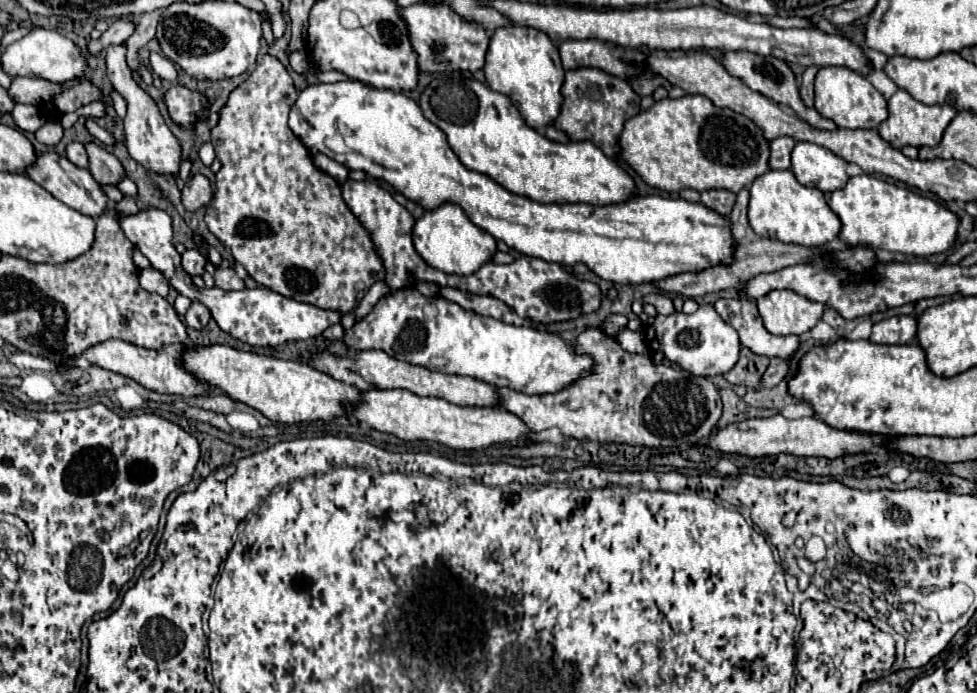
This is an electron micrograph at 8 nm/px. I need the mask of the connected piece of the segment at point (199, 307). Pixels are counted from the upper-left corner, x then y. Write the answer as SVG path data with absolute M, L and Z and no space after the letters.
M191 302L189 310L187 310L187 314L185 314L187 326L189 326L189 328L195 328L195 330L205 328L207 322L209 322L209 318L211 318L211 314L209 314L209 310L207 310L201 302Z

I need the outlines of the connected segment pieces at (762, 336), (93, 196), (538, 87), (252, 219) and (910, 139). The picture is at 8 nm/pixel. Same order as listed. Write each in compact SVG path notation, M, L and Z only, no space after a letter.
M721 298L715 302L715 310L737 330L741 344L755 354L789 358L799 348L797 336L773 336L765 330L751 298Z
M45 152L45 154L39 154L35 166L31 166L27 170L27 176L37 182L39 186L43 186L47 192L51 192L57 200L65 202L67 206L75 208L77 212L85 214L85 216L101 216L109 210L109 196L101 190L101 186L93 180L91 172L89 170L83 170L83 168L77 168L75 164L71 164L65 156L59 156L55 152Z
M517 24L509 28L497 28L489 40L483 72L491 90L513 100L527 126L537 132L545 132L545 128L553 124L561 110L561 80L565 70L561 68L557 48L551 44L545 32Z
M261 54L255 70L249 74L249 78L239 84L227 98L227 104L219 110L219 122L215 128L211 128L211 144L215 148L217 158L221 160L221 170L215 174L215 184L213 184L213 198L207 204L207 212L205 212L205 224L209 228L209 232L221 240L233 254L233 258L247 270L247 274L261 286L275 290L283 296L295 298L299 302L307 302L319 308L331 308L331 310L339 310L343 314L353 312L355 306L359 304L359 300L367 294L367 290L385 278L385 266L375 250L373 240L369 238L369 232L365 232L365 226L359 222L359 218L349 210L349 206L345 204L343 196L341 196L341 186L337 184L337 180L333 180L329 174L325 174L323 170L319 170L313 160L311 154L307 154L309 150L297 140L297 136L291 132L291 128L287 126L287 118L289 118L289 108L293 106L293 100L297 100L297 90L293 86L293 80L287 72L287 68L271 54Z
M897 90L897 94L893 94L887 100L887 108L889 108L889 116L885 122L879 124L879 136L889 142L895 150L901 150L905 146L937 146L941 142L941 134L947 128L949 120L957 114L957 110L953 106L927 106L923 102L917 102L915 98L911 98L905 90Z

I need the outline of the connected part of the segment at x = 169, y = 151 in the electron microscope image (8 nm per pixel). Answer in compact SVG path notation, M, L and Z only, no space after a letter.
M109 46L105 50L105 62L107 62L107 78L111 80L113 88L125 98L127 102L127 114L123 118L125 126L125 144L129 148L129 154L133 160L137 160L145 170L161 174L161 176L173 176L179 172L181 164L181 144L175 138L175 134L167 128L163 122L163 116L155 104L155 100L137 84L131 68L125 60L125 46Z

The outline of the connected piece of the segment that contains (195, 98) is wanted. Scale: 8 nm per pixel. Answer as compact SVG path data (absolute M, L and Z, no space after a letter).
M185 86L169 88L167 94L165 94L165 102L167 102L167 108L169 108L171 118L177 124L185 126L185 128L193 126L193 122L197 120L199 112L207 106L207 102L199 94L191 92Z

